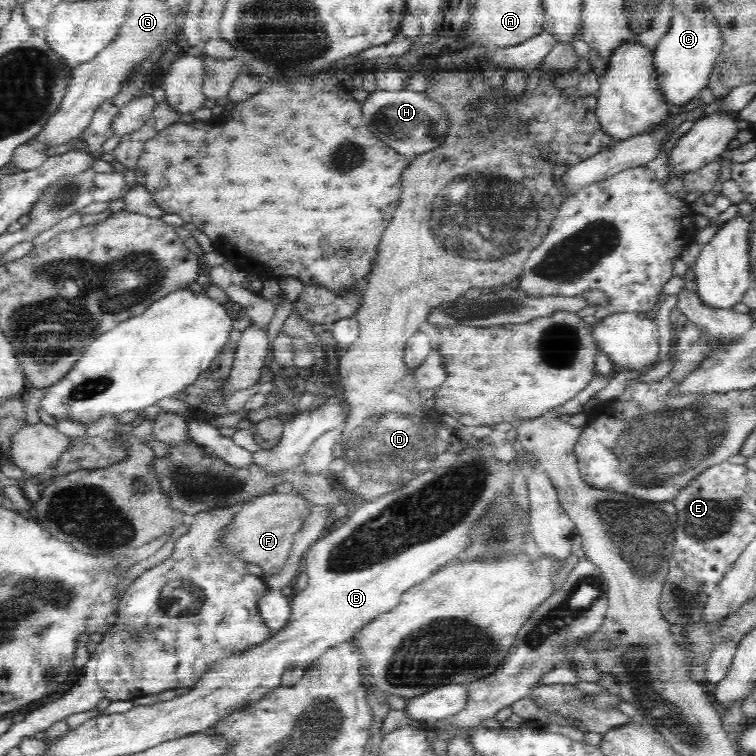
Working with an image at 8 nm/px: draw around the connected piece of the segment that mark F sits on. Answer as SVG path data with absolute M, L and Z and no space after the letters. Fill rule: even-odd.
M296 490L290 492L264 493L254 497L235 511L232 530L228 532L226 543L232 551L238 551L240 557L257 564L261 568L259 577L264 581L280 574L286 568L296 534L302 530L304 523L312 515L314 505L304 493Z

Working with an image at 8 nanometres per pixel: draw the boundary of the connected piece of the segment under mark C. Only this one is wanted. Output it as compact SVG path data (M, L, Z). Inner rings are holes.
M694 7L686 14L680 14L678 9L675 10L668 32L662 36L654 51L654 66L658 80L670 104L686 104L707 86L708 76L716 57L721 53L723 43L723 30L717 22L716 13L702 7Z

